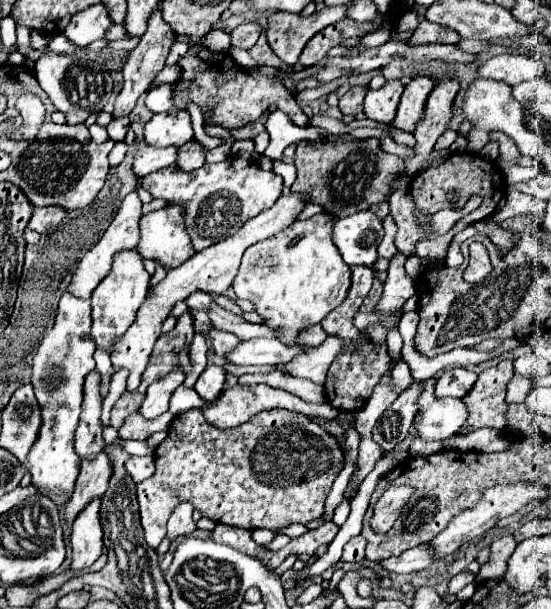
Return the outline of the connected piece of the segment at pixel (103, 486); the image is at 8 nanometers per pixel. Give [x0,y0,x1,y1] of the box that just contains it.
[66,454,112,524]

